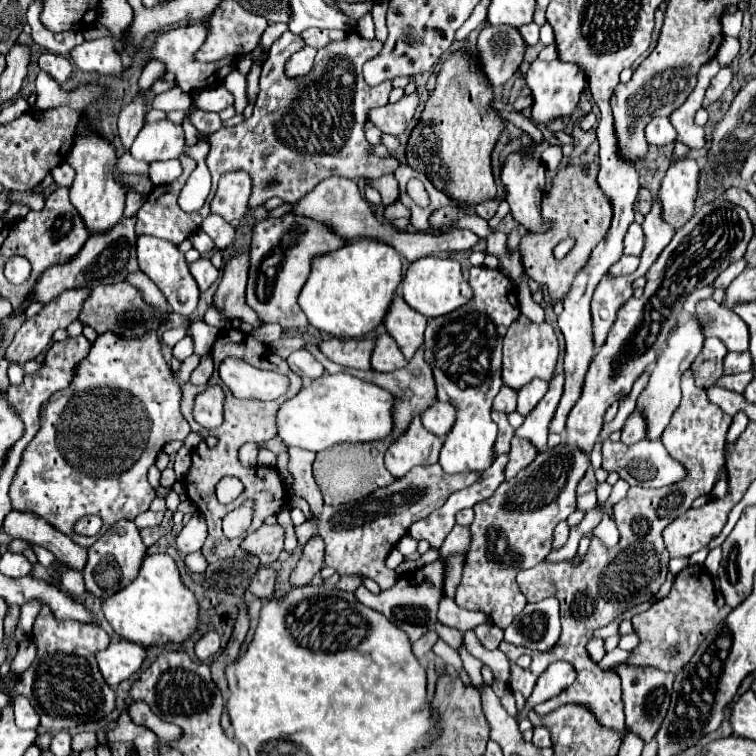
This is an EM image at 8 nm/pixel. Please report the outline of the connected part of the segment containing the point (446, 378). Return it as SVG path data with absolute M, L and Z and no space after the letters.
M472 267L470 269L470 287L474 289L474 299L466 303L464 307L430 319L426 333L424 333L424 359L434 371L436 379L436 389L438 389L438 399L448 401L456 407L456 423L448 437L444 439L444 447L440 453L440 467L448 475L456 473L470 473L470 471L486 471L492 461L494 461L494 441L496 441L496 423L490 419L490 409L492 401L498 395L502 383L500 377L500 365L502 365L502 339L506 335L506 329L520 317L518 309L518 297L516 297L516 287L510 279L506 279L498 269L488 269L488 267Z

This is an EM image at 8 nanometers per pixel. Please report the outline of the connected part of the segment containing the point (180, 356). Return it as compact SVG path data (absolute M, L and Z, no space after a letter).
M186 335L182 341L178 341L176 345L174 345L174 349L172 349L172 357L174 359L178 359L180 363L186 359L186 357L190 357L194 353L194 345L192 345L192 339Z

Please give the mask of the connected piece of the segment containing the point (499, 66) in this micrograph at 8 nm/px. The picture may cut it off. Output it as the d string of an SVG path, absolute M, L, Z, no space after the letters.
M490 25L478 37L478 59L484 75L494 87L502 87L524 59L524 41L514 27Z

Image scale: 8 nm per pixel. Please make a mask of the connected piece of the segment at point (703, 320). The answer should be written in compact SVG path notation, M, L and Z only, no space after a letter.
M713 298L701 300L696 305L696 317L700 319L700 327L704 327L704 337L718 337L728 351L746 351L748 349L748 327L746 323L732 311L724 309L722 305L718 305Z

